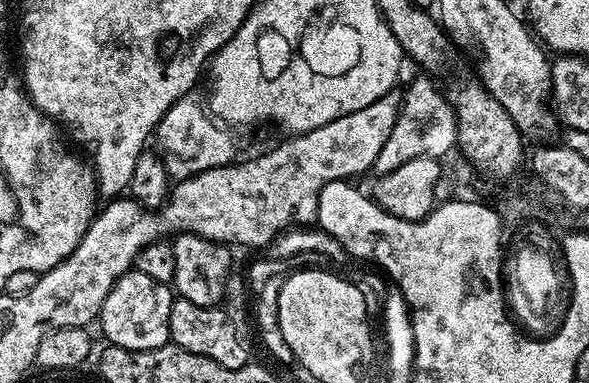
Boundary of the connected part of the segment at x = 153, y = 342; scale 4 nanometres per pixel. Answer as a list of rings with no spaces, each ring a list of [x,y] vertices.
[[[132,268],[111,285],[97,322],[98,325],[103,325],[106,341],[112,346],[120,346],[126,350],[161,348],[171,342],[169,316],[172,301],[173,290],[170,285],[150,279],[139,269]]]

